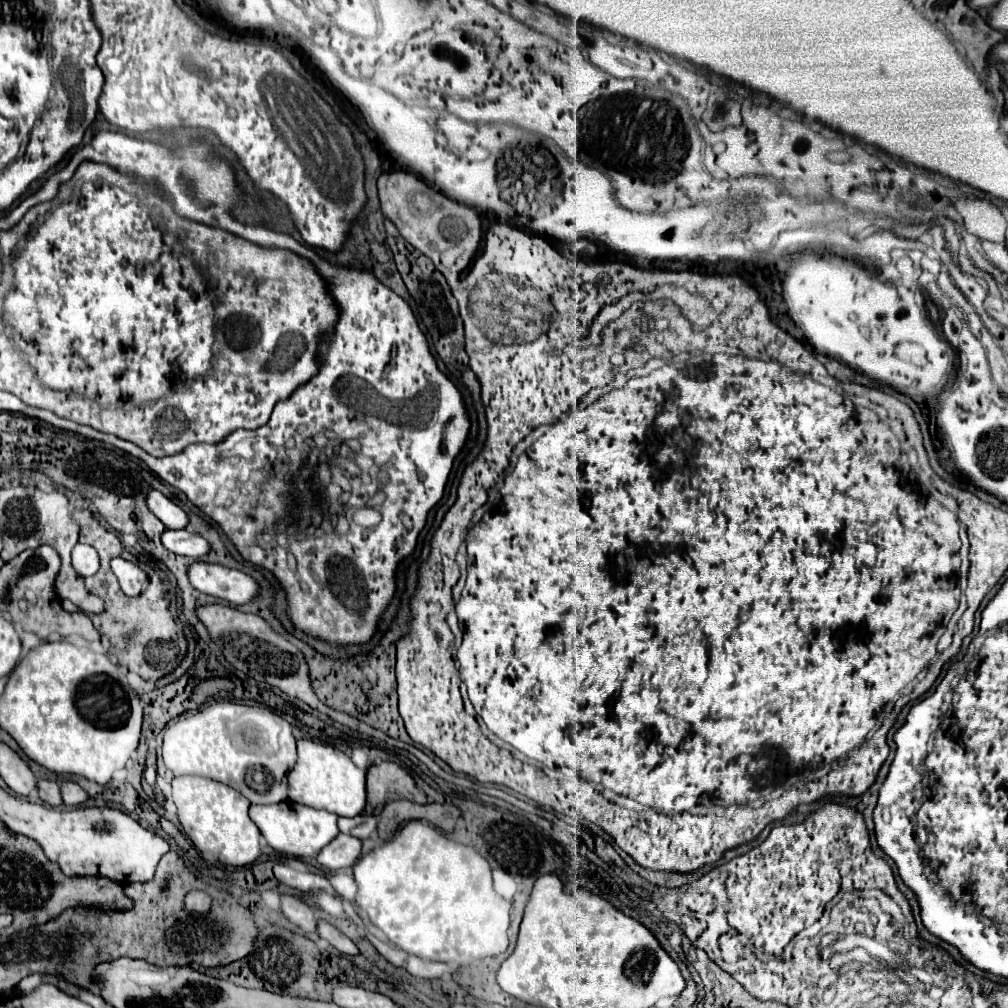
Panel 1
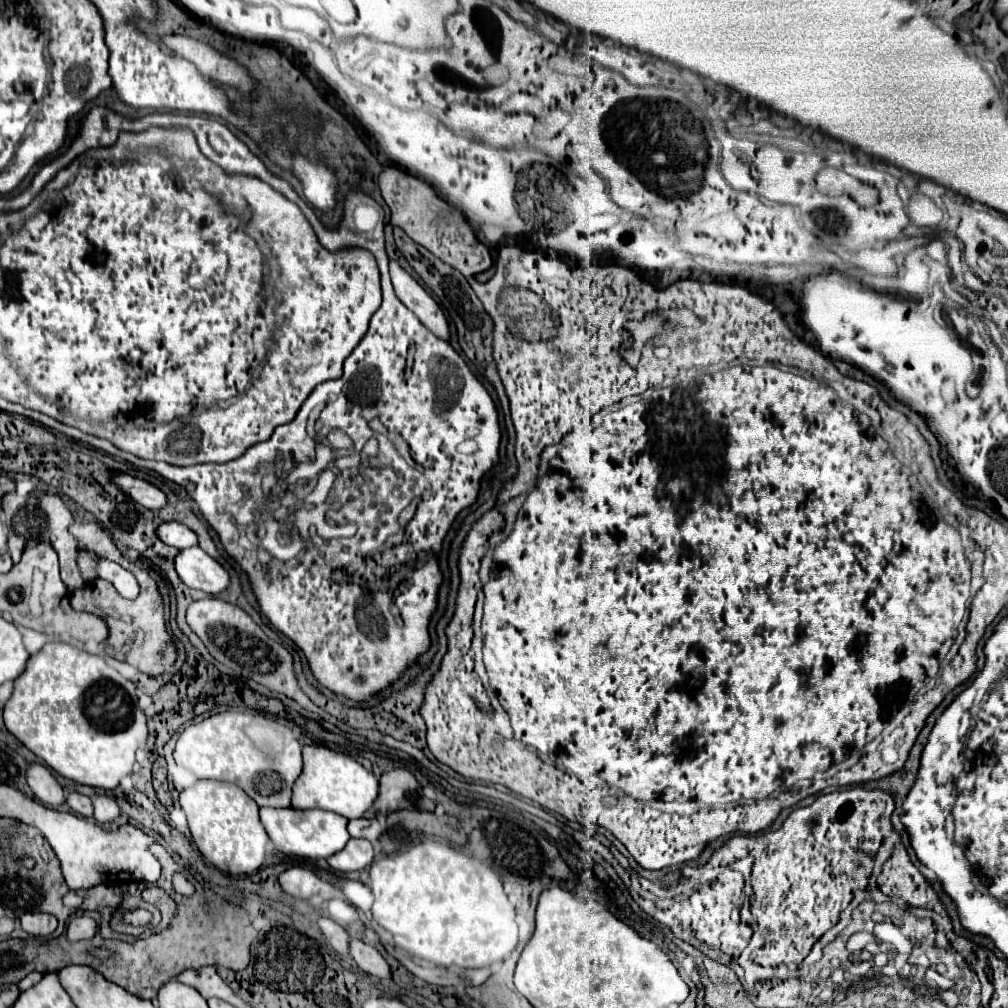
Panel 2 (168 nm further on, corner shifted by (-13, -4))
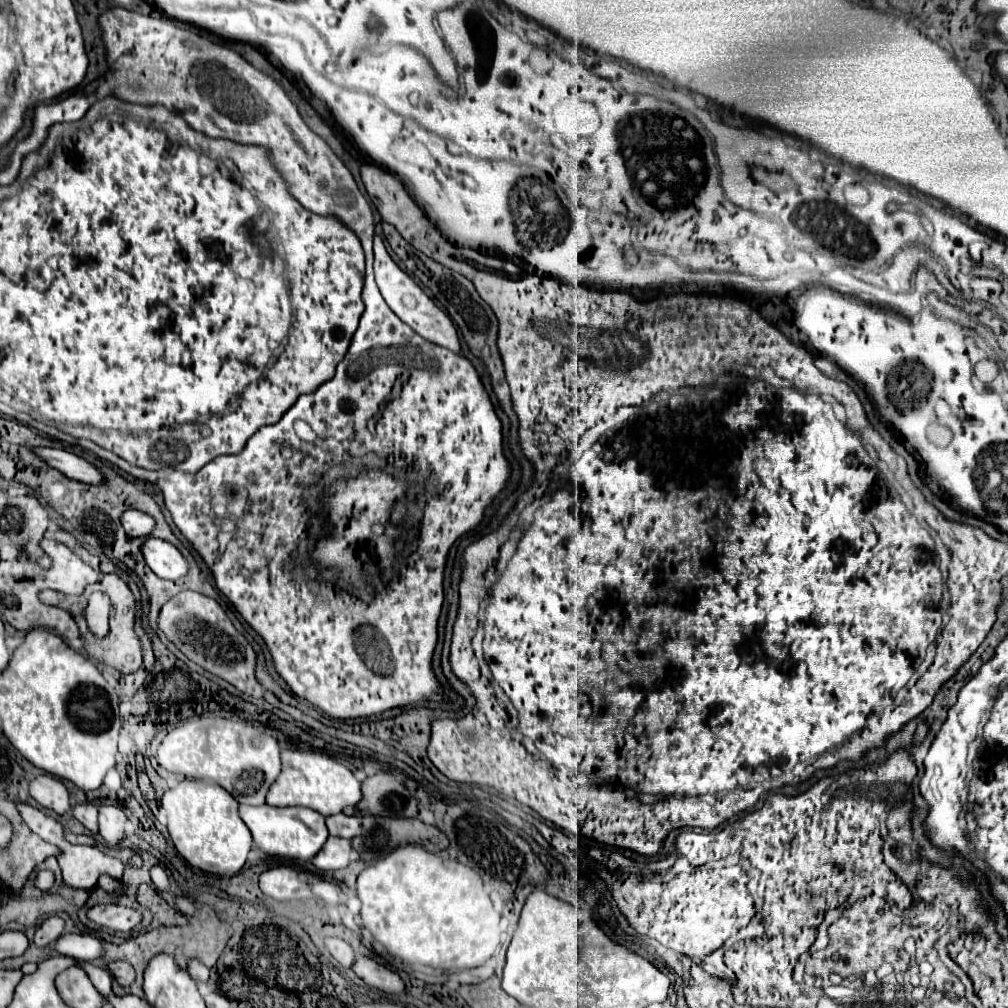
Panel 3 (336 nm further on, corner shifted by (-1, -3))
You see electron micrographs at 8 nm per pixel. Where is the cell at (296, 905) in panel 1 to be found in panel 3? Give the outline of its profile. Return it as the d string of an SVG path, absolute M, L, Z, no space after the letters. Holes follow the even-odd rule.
M327 939L327 947L329 947L331 955L333 955L343 967L351 967L355 955L353 955L349 943L345 943L345 941L341 941L341 939Z

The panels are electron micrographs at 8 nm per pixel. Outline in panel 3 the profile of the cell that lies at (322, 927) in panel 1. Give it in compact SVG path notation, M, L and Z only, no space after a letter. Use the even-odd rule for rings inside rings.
M359 955L353 963L353 973L357 977L361 977L369 987L375 987L375 989L381 989L385 993L403 993L405 987L403 987L403 981L397 973L389 971L387 967L383 967L381 963L377 963L375 959L371 957L365 957L365 955Z

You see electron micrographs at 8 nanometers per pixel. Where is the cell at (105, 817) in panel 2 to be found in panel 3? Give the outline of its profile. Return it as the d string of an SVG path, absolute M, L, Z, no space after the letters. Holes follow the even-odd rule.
M99 805L99 835L107 841L107 845L117 845L125 835L125 813L113 805Z

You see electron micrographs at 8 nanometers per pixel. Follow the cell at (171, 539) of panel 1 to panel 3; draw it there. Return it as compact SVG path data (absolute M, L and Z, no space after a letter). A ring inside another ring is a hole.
M135 509L125 511L125 515L121 515L121 523L129 537L149 537L157 525L153 517Z

